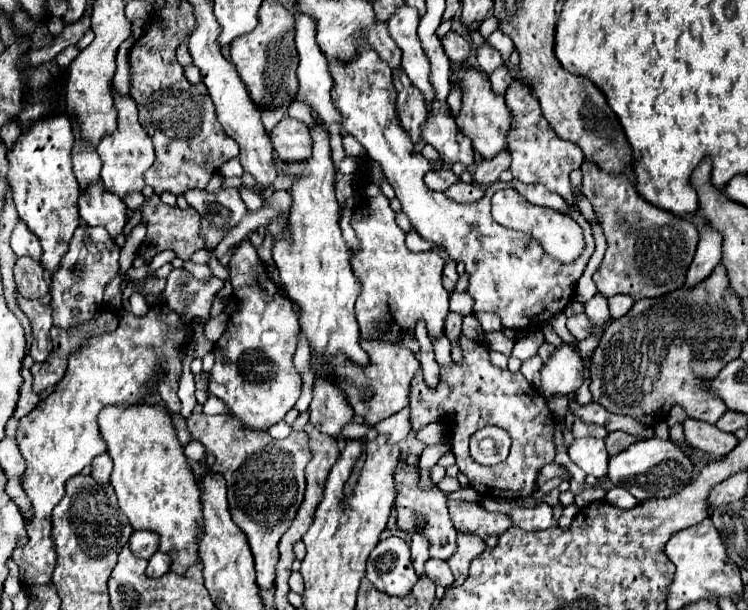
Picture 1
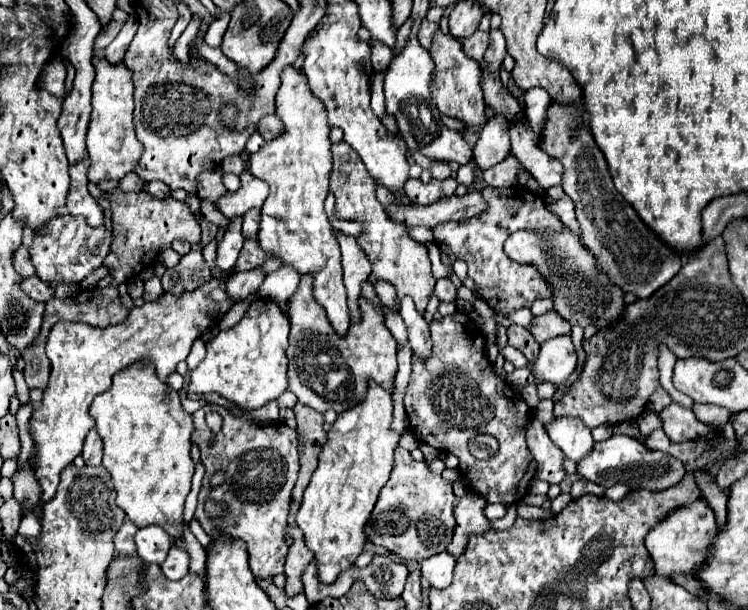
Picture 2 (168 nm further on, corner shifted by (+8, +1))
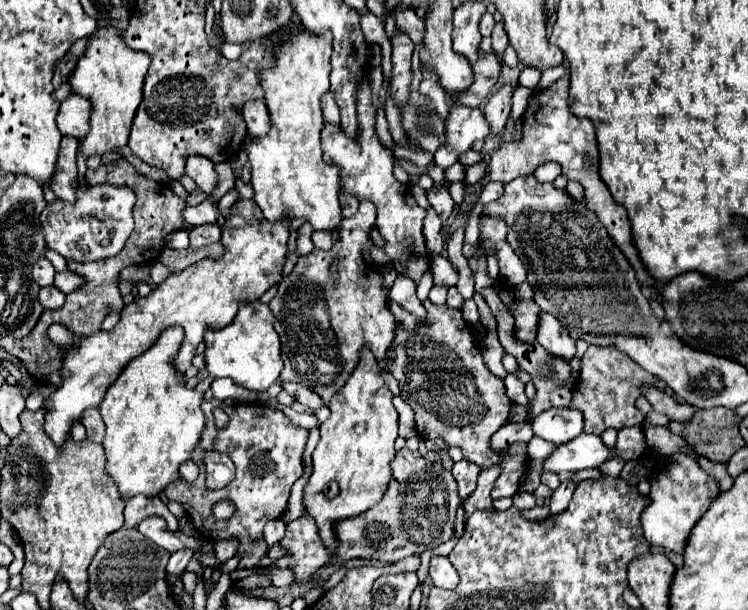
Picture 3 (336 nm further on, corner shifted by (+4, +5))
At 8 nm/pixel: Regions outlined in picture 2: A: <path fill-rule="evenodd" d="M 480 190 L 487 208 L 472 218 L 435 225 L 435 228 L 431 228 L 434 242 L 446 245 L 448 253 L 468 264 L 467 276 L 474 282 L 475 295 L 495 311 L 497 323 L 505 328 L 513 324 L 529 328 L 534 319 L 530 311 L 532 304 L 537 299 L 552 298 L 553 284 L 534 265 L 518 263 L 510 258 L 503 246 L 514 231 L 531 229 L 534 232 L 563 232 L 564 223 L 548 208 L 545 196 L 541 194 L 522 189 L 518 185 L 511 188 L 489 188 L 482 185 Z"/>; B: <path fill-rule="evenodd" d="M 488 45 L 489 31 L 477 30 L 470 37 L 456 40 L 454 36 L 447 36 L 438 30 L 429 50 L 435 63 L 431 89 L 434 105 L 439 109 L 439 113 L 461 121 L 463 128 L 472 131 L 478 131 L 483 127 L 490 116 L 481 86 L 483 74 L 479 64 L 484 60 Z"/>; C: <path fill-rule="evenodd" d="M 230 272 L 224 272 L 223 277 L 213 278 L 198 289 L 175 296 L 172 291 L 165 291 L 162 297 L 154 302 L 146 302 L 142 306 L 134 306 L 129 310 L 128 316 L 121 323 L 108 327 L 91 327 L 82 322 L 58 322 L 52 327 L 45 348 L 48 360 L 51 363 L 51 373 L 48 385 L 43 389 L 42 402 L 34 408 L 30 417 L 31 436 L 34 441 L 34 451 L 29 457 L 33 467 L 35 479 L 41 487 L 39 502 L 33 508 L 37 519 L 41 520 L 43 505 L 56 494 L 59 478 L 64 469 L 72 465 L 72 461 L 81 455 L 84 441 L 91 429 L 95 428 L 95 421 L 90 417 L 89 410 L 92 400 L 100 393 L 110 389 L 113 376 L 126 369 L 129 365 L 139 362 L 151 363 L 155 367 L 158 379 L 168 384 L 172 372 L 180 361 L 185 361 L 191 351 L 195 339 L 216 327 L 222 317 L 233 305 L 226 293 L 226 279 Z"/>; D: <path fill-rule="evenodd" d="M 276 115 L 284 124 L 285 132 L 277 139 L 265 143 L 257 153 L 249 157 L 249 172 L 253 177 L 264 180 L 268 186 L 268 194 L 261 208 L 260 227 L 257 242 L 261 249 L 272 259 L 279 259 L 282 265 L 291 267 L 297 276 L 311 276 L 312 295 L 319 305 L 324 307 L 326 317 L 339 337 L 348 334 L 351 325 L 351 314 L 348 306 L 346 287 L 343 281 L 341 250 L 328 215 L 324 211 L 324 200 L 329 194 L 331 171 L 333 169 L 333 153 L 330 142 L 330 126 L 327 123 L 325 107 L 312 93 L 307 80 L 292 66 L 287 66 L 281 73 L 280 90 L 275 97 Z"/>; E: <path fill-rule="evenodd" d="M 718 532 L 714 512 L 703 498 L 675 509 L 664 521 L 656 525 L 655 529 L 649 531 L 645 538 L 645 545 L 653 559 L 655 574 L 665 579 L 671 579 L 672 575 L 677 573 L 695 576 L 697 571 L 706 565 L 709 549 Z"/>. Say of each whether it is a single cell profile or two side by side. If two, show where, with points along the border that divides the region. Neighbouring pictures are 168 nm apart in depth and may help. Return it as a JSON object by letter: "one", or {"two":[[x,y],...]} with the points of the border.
{"A":{"two":[[529,309],[523,307],[509,314],[496,314]]},"B":{"two":[[460,40],[463,51],[478,64]]},"C":"one","D":"one","E":"one"}

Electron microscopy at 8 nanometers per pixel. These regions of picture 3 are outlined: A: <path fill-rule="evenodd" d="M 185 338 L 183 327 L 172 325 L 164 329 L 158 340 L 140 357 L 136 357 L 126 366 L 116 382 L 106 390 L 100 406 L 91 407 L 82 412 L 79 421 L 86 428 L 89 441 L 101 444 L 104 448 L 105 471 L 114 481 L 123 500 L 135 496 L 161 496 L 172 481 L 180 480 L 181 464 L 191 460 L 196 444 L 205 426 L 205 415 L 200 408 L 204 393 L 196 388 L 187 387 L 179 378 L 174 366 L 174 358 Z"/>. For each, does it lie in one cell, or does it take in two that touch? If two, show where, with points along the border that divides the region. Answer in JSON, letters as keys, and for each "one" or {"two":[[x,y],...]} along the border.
{"A":{"two":[[99,406],[98,411],[105,427],[101,443]]}}

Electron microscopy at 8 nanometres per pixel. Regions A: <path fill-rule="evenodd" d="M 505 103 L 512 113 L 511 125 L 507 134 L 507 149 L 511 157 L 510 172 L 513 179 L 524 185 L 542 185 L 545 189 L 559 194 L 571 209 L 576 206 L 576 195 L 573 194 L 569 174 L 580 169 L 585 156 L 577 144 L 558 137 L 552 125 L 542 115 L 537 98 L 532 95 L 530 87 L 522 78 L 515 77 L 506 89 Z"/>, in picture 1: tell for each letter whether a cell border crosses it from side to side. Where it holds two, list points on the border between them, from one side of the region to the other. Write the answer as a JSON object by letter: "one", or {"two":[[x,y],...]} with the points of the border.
{"A":"one"}

